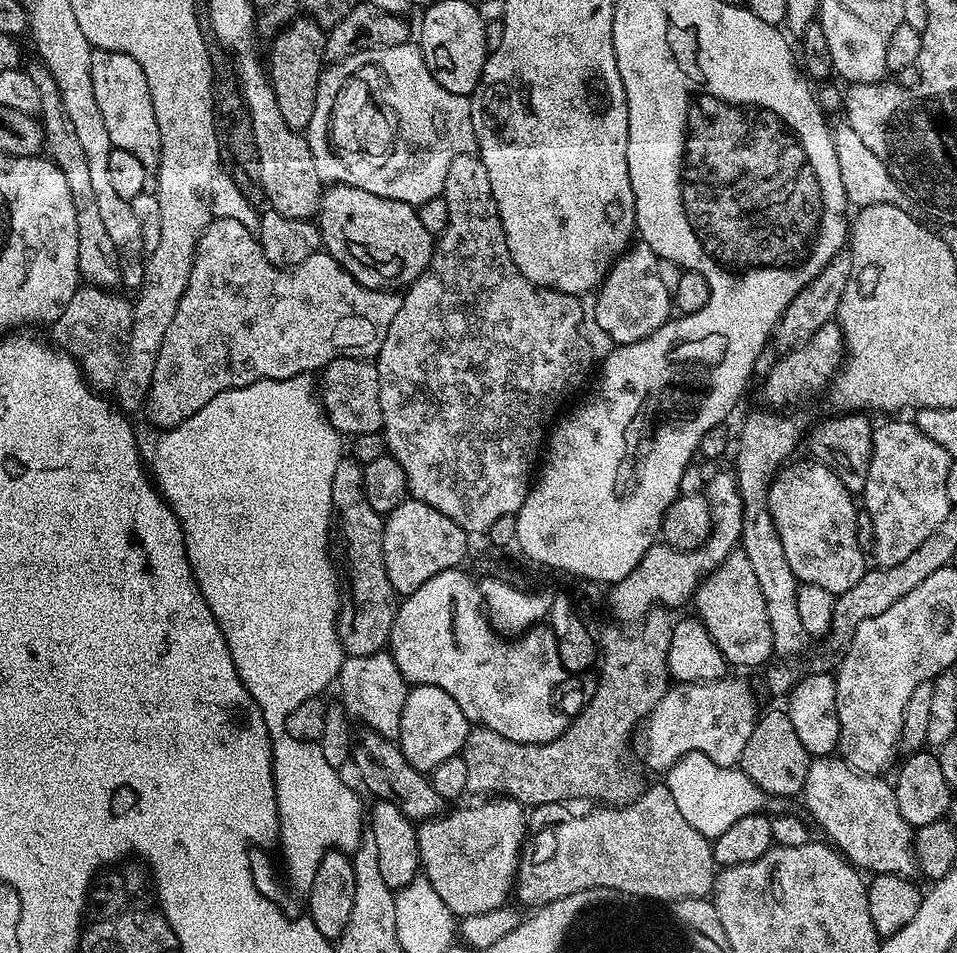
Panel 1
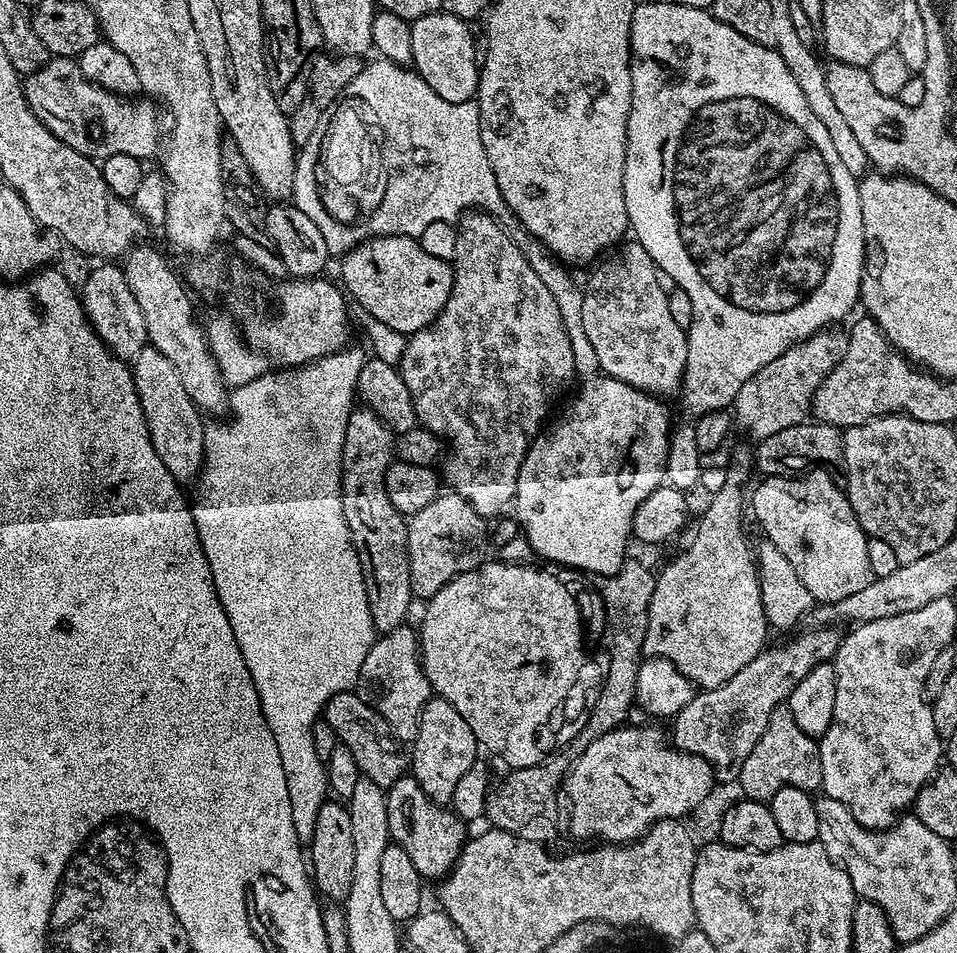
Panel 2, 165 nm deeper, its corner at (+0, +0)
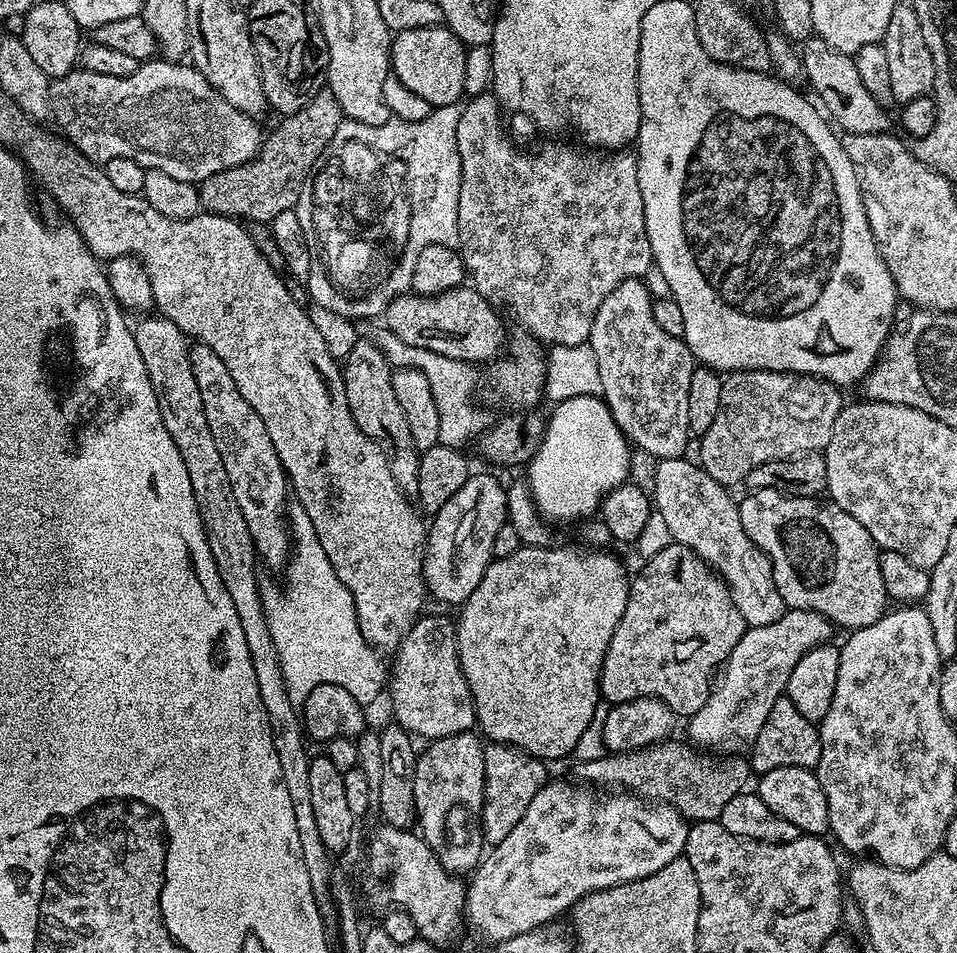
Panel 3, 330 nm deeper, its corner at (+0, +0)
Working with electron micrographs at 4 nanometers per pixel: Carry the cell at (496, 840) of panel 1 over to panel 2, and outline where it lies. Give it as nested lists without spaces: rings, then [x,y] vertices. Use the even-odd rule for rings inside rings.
[[[405,774],[394,782],[394,786],[386,789],[388,798],[388,834],[389,837],[410,854],[410,862],[414,862],[414,870],[425,881],[439,881],[448,875],[455,866],[460,852],[464,849],[465,821],[461,820],[451,807],[435,804],[418,786],[418,782],[410,774]]]

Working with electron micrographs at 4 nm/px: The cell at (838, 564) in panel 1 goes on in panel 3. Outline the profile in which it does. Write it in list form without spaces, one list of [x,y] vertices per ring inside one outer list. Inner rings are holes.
[[[779,490],[749,491],[747,495],[739,501],[742,526],[771,560],[776,589],[788,608],[820,612],[833,625],[845,624],[848,630],[870,626],[884,615],[889,598],[882,586],[880,552],[858,518],[850,518],[831,502],[819,504],[821,501],[811,496],[787,496]]]

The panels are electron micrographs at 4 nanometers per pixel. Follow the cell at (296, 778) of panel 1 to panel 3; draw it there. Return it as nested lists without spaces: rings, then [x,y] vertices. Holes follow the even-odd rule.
[[[296,506],[293,507],[292,512],[292,536],[296,539],[296,553],[291,556],[287,561],[288,573],[284,576],[284,589],[281,592],[268,592],[265,591],[262,596],[262,611],[264,613],[264,622],[270,634],[270,638],[274,642],[274,650],[276,651],[276,657],[280,663],[280,673],[284,679],[284,690],[288,693],[288,702],[293,706],[303,705],[305,698],[310,694],[310,690],[314,690],[314,686],[322,686],[323,684],[343,684],[344,687],[353,690],[360,690],[363,684],[368,684],[368,692],[372,696],[376,696],[385,691],[386,688],[386,672],[380,669],[381,657],[378,655],[377,649],[373,648],[367,640],[364,639],[364,635],[360,632],[360,624],[356,621],[356,607],[352,601],[352,595],[350,590],[346,590],[346,586],[338,578],[338,574],[334,574],[334,566],[330,566],[330,558],[326,558],[326,550],[322,550],[322,546],[318,542],[316,537],[316,531],[314,526],[310,522],[310,518],[304,513],[303,508]]]

